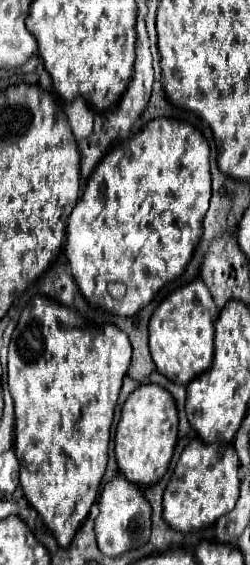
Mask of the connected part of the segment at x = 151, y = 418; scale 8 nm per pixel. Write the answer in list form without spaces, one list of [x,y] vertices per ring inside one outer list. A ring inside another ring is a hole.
[[[139,385],[125,401],[115,431],[115,457],[119,471],[135,485],[155,485],[167,471],[177,441],[177,407],[171,393],[159,385]]]

